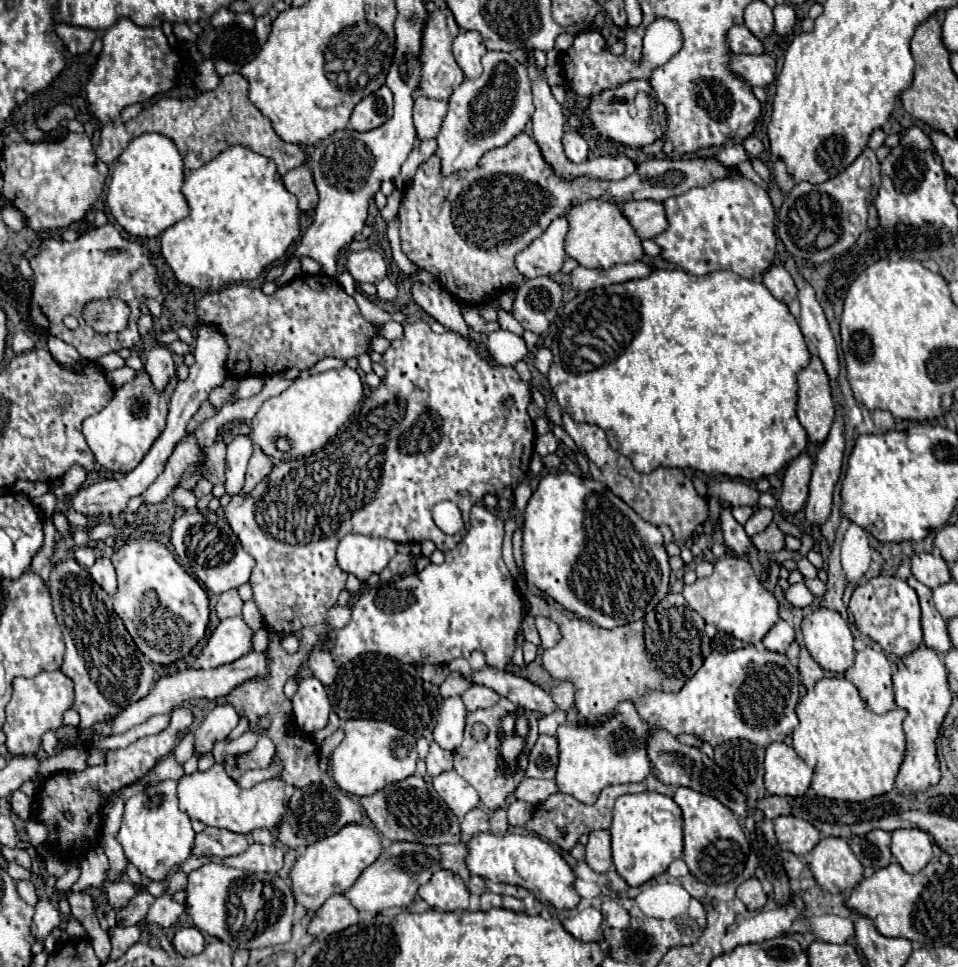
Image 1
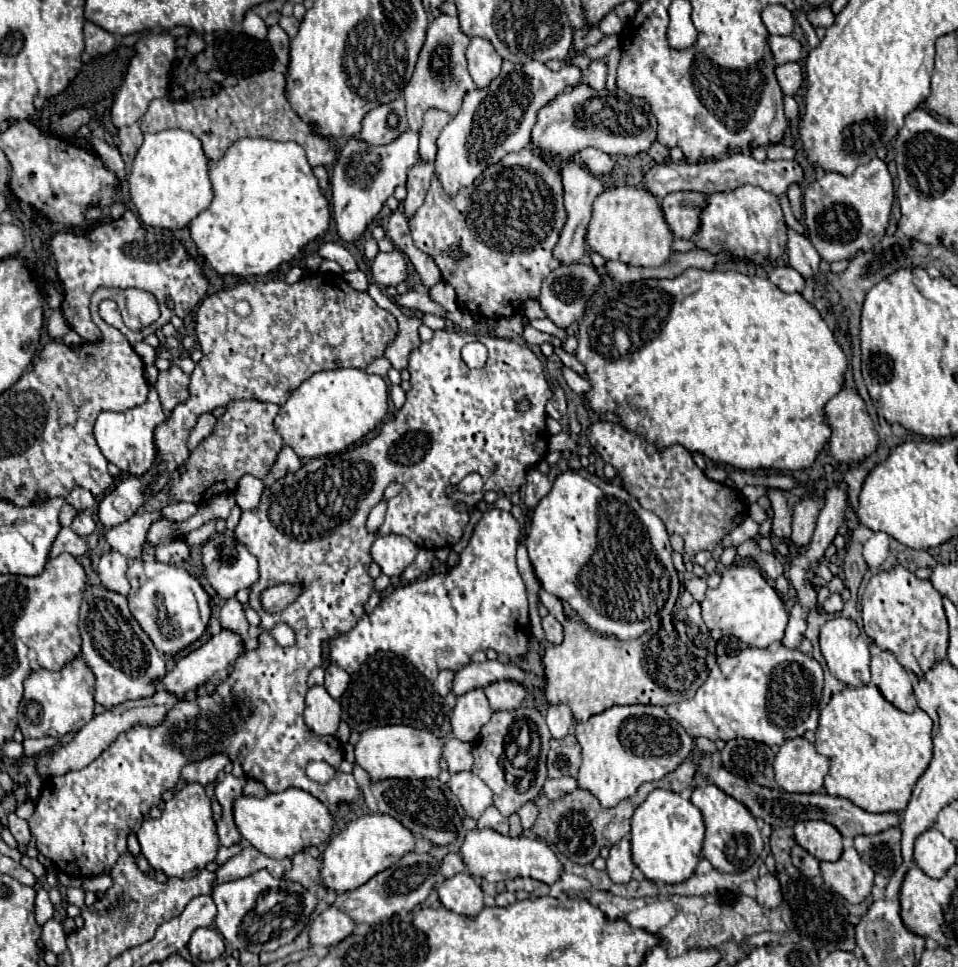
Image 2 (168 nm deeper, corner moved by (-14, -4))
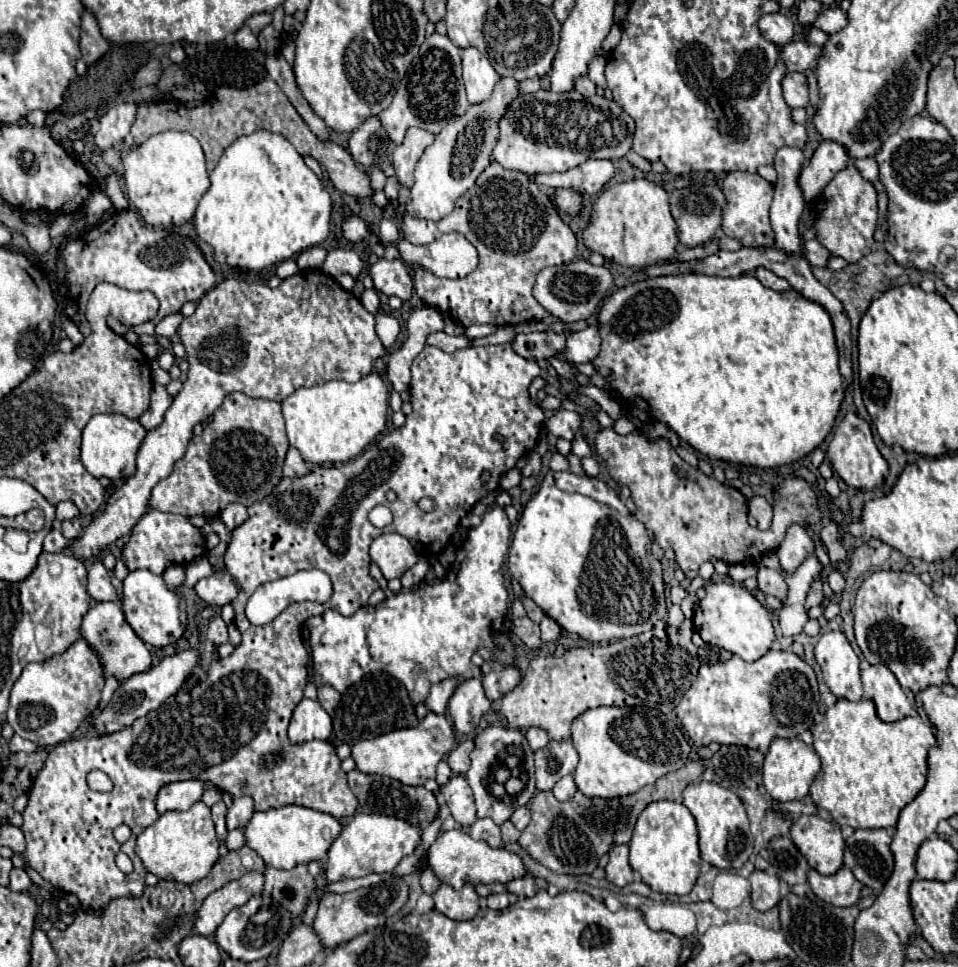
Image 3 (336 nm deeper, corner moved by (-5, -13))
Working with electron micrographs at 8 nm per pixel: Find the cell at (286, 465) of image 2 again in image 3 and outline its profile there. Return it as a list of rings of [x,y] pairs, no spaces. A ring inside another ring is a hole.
[[[289,447],[287,457],[285,457],[285,463],[283,463],[283,475],[285,477],[301,477],[301,475],[307,475],[307,473],[309,473],[309,467],[301,459],[299,451],[293,449],[293,447]]]

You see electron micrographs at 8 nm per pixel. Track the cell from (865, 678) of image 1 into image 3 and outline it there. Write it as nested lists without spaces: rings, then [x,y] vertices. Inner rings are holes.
[[[869,665],[861,671],[865,697],[875,703],[877,715],[883,721],[899,721],[911,715],[913,705],[905,697],[899,681],[885,665]]]

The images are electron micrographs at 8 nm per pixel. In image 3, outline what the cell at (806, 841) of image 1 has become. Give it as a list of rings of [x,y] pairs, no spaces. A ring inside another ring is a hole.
[[[813,813],[801,815],[791,825],[791,839],[821,875],[833,875],[843,865],[845,841],[837,823]]]

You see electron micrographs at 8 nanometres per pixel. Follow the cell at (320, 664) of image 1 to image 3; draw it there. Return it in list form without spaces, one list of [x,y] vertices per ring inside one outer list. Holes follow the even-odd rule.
[[[321,685],[321,687],[317,689],[317,701],[321,703],[321,707],[323,707],[329,715],[333,715],[335,707],[339,705],[339,699],[341,699],[341,693],[335,691],[335,689],[329,687],[329,685]]]

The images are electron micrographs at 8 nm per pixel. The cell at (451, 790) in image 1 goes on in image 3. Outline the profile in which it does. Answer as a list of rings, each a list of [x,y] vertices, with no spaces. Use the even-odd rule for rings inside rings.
[[[453,775],[449,779],[449,783],[445,783],[441,787],[441,795],[453,815],[453,819],[463,825],[469,827],[477,821],[475,815],[475,801],[473,801],[473,791],[467,785],[467,781],[461,775]]]

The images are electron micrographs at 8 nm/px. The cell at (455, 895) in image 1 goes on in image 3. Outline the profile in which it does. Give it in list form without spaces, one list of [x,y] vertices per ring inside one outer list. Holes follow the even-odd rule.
[[[441,885],[435,895],[435,909],[449,919],[455,921],[469,921],[479,911],[479,895],[475,893],[473,885],[463,885],[461,889],[453,889],[449,885]]]

